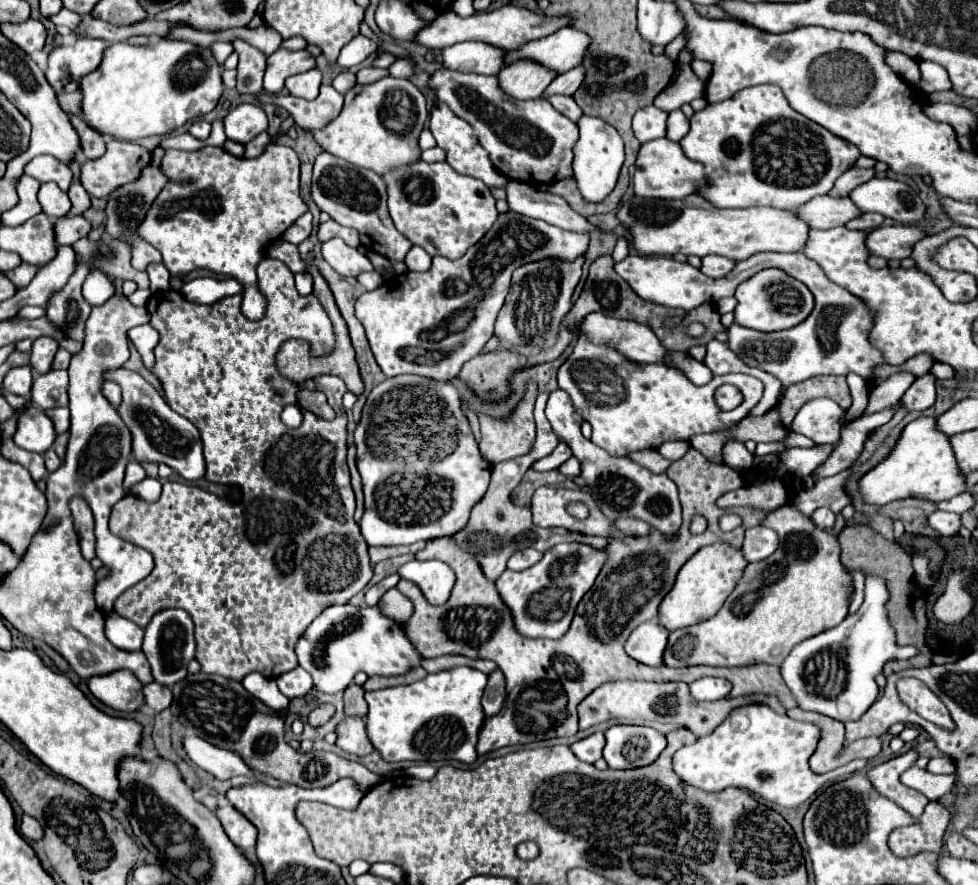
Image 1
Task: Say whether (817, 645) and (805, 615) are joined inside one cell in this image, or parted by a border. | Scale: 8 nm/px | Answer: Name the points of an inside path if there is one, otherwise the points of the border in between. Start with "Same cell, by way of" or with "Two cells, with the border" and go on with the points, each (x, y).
Two cells, with the border (780, 665), (784, 663), (788, 654), (800, 642), (837, 626), (849, 614)

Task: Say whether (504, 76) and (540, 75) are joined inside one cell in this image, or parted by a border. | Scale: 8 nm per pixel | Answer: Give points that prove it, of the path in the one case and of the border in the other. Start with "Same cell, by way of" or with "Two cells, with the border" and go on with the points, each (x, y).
Same cell, by way of (522, 71)

